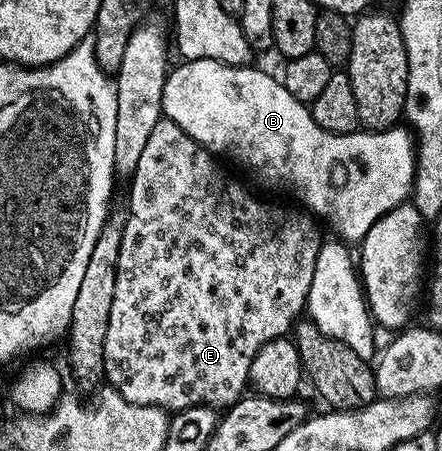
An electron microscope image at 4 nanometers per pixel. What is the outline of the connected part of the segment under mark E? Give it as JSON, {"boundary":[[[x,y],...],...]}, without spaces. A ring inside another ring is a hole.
{"boundary":[[[161,117],[158,125],[154,125],[150,138],[146,140],[146,149],[142,153],[141,159],[138,161],[138,169],[134,169],[134,173],[130,177],[132,183],[132,192],[128,195],[128,204],[126,210],[128,212],[128,220],[126,221],[126,229],[122,233],[122,249],[118,249],[118,281],[114,285],[114,305],[110,305],[110,325],[106,329],[106,345],[104,346],[104,379],[107,386],[113,387],[118,393],[122,393],[122,397],[126,397],[126,401],[130,401],[134,405],[150,405],[151,407],[161,407],[162,410],[175,413],[193,407],[194,405],[202,405],[215,407],[217,409],[227,409],[245,394],[246,388],[249,386],[248,374],[250,373],[250,365],[254,361],[254,357],[258,353],[258,349],[262,349],[262,345],[266,345],[266,341],[271,339],[279,339],[287,336],[293,330],[294,324],[301,318],[302,312],[308,305],[308,294],[310,293],[310,285],[314,281],[314,265],[318,265],[318,253],[322,236],[316,226],[317,220],[313,218],[307,210],[299,209],[295,211],[292,207],[279,207],[276,203],[263,203],[256,195],[251,195],[242,184],[236,179],[231,179],[222,168],[219,167],[217,156],[213,155],[198,141],[194,141],[194,137],[190,137],[182,129],[178,129],[178,125],[174,125],[174,121]]]}

